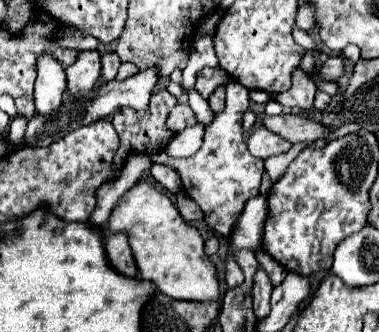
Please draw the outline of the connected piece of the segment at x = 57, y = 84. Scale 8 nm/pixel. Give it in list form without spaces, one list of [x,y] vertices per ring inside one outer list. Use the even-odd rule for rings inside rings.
[[[41,56],[37,60],[37,82],[35,82],[35,108],[39,114],[57,110],[63,102],[65,92],[65,70],[53,56]]]

